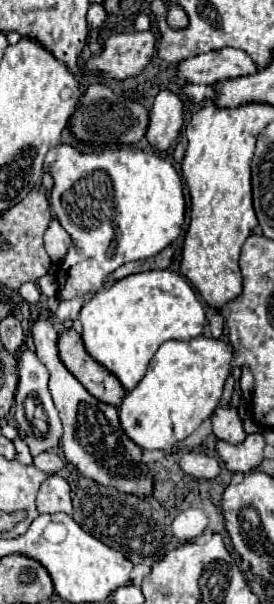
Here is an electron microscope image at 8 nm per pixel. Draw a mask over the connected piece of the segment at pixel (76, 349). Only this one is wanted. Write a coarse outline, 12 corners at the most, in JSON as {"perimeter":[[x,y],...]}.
{"perimeter":[[73,328],[59,334],[63,366],[101,402],[121,404],[119,380],[87,354]]}

